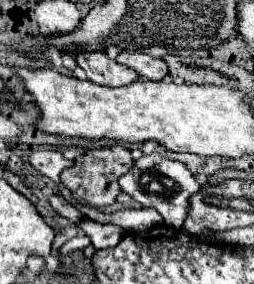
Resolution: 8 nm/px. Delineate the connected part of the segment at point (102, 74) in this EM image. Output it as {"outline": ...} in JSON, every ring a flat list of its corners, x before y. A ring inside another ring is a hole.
{"outline":[[79,51,75,53,75,61,87,73,87,79,99,85,121,87,139,79,139,75,129,71,127,67,111,61,105,51]]}

